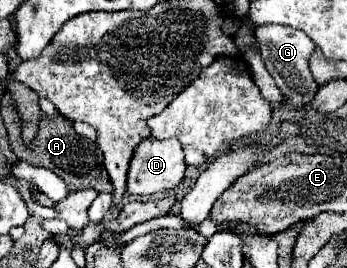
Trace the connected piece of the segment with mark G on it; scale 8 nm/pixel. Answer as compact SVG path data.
M266 24L256 30L256 38L260 44L260 54L266 62L266 68L270 76L274 78L276 86L280 92L290 100L294 108L304 108L316 94L318 84L314 82L310 70L308 70L308 58L314 54L314 42L296 28L290 26L276 26L276 24Z

